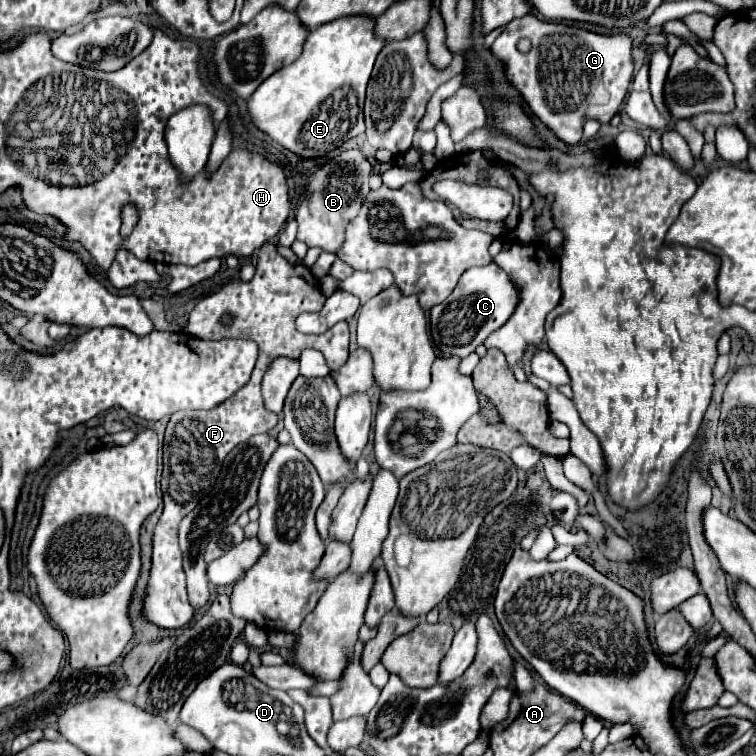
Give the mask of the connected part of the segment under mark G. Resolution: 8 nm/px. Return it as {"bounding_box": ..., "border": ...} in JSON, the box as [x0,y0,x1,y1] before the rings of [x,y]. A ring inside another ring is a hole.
{"bounding_box":[489,14,634,146],"border":[[[532,14],[506,24],[489,52],[504,64],[506,80],[520,92],[532,114],[552,130],[558,140],[570,146],[580,142],[582,126],[590,116],[598,118],[602,124],[610,122],[624,104],[634,70],[632,40],[624,32],[600,36],[574,26],[542,22]],[[522,38],[532,42],[532,48],[526,54],[516,46]]]}

